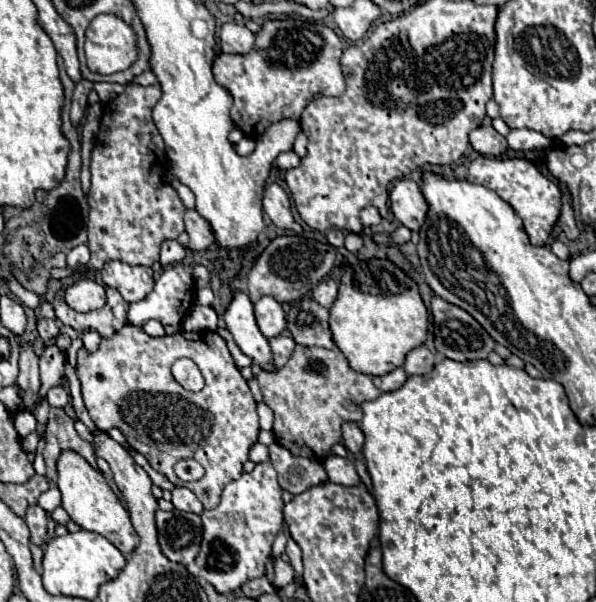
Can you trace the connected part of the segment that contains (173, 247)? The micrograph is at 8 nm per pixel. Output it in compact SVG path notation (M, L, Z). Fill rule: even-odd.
M166 240L161 246L160 262L162 262L162 266L168 266L168 264L181 262L185 255L186 247L182 246L177 240Z

